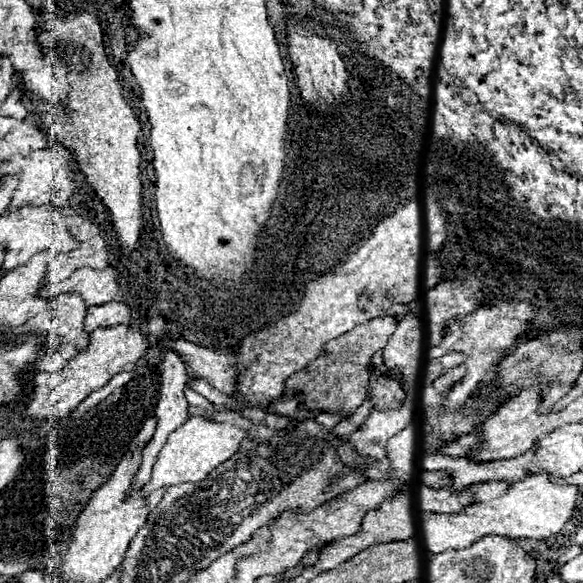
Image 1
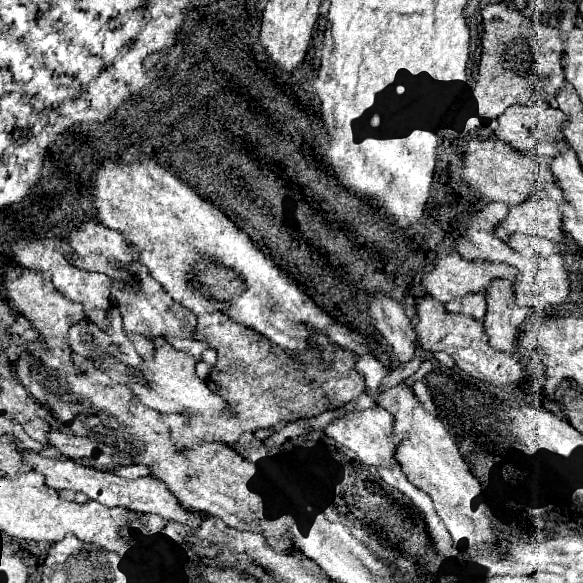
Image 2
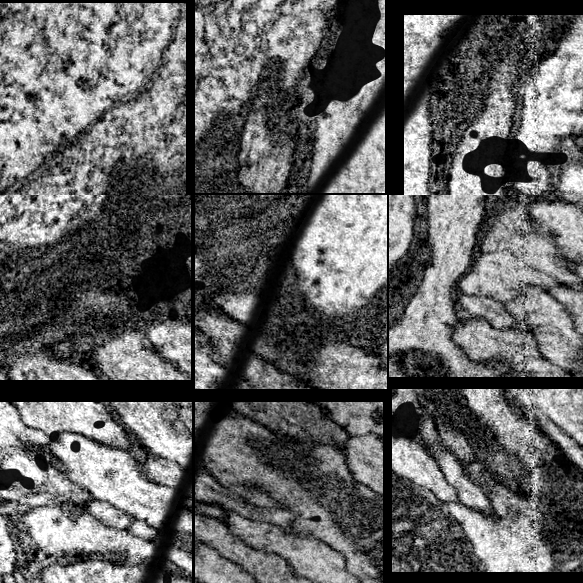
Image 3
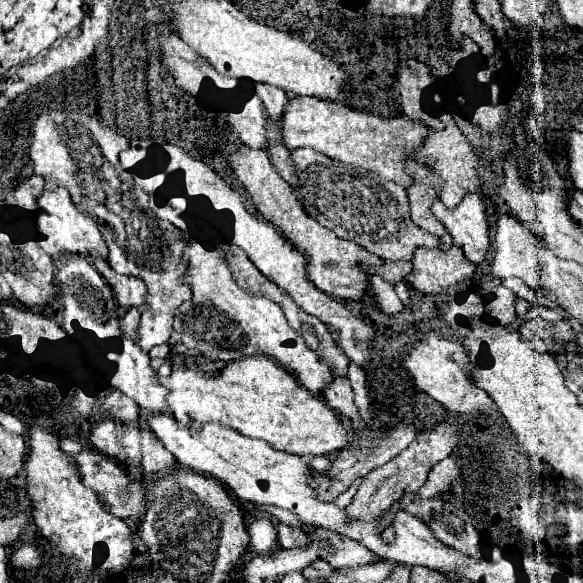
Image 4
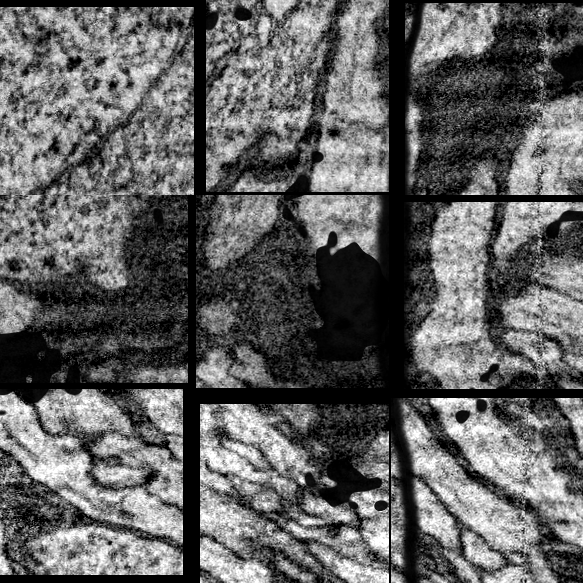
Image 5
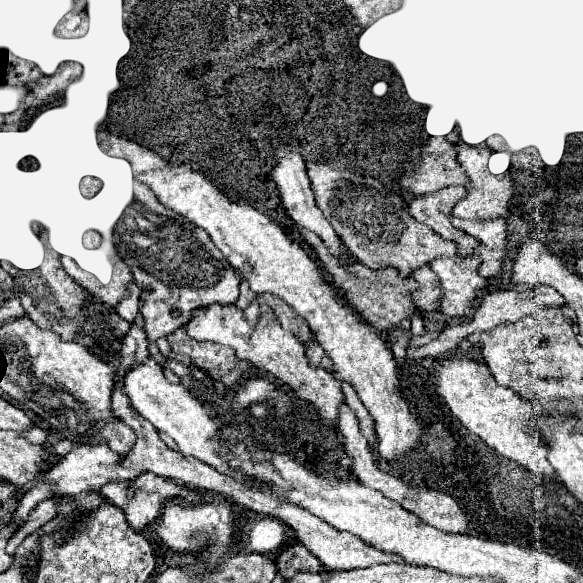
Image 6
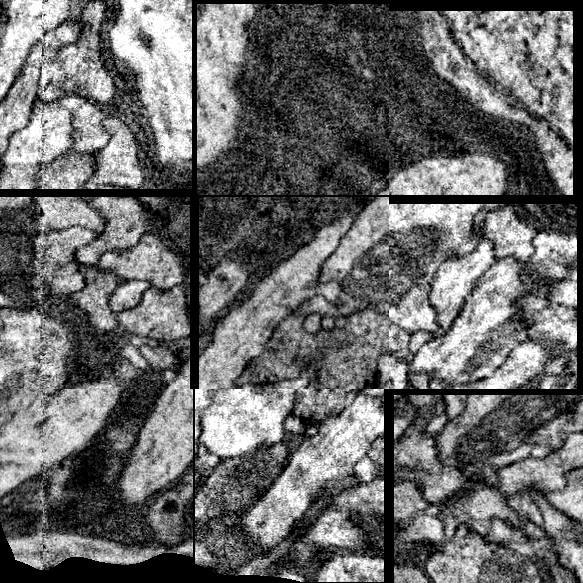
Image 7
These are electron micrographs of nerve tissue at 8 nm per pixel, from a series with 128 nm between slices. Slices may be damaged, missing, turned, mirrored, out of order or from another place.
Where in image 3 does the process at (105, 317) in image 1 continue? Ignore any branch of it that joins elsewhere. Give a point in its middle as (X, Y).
(497, 314)

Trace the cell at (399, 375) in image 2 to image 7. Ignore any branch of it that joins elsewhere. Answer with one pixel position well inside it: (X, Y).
(161, 358)

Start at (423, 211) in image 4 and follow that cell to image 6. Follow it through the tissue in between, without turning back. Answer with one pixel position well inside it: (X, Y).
(434, 210)

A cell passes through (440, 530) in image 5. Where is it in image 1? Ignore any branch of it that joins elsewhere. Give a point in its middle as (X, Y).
(199, 446)

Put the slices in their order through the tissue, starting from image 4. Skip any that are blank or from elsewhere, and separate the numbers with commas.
4, 6, 7, 2, 1, 3, 5

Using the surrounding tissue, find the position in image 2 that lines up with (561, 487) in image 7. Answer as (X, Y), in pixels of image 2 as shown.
(26, 482)

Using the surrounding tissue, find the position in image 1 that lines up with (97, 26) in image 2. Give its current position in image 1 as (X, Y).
(468, 26)

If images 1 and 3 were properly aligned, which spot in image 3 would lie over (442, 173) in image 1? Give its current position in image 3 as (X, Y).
(130, 185)

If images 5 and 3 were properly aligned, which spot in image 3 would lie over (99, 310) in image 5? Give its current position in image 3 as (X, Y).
(109, 314)

